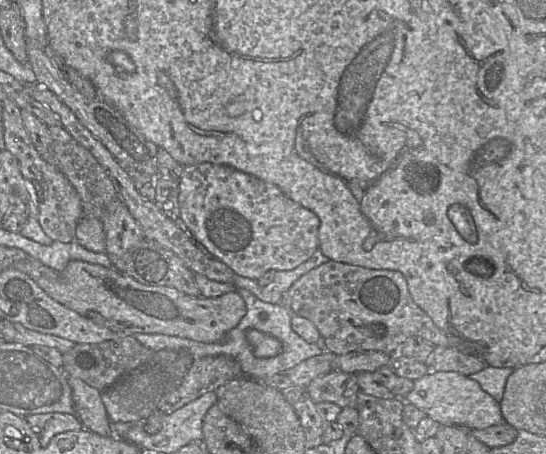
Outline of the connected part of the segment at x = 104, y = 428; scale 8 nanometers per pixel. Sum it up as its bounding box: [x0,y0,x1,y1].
[68,376,111,437]

